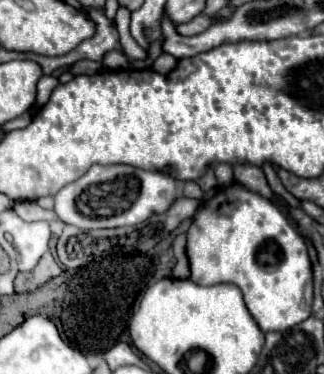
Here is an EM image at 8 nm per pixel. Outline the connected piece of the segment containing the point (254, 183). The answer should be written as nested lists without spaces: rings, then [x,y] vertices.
[[[235,166],[233,170],[235,170],[237,182],[241,186],[245,186],[247,190],[257,192],[257,194],[261,194],[265,198],[273,196],[273,192],[271,192],[271,188],[269,188],[269,184],[267,184],[265,174],[263,174],[261,168],[257,168],[257,166]]]

